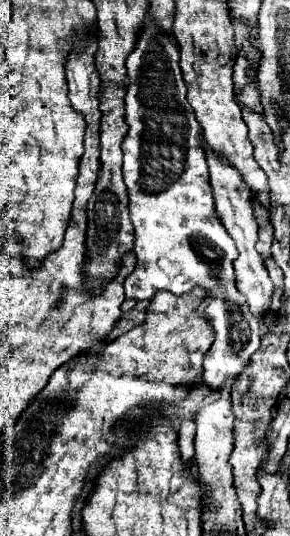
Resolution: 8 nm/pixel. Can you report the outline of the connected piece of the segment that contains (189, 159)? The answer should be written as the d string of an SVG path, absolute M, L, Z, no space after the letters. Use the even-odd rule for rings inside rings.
M146 16L146 26L138 36L138 44L134 52L126 60L130 84L126 88L126 122L130 126L124 142L124 184L128 188L130 198L130 222L134 224L134 252L136 252L136 268L132 274L124 278L124 294L126 298L148 300L156 290L168 290L176 296L192 292L196 286L206 290L204 306L200 314L212 324L216 340L210 350L204 354L204 382L216 390L224 388L244 366L248 366L248 358L260 348L260 322L248 310L246 298L236 288L234 276L234 260L238 258L238 250L234 240L228 236L226 228L220 222L220 216L214 208L212 188L208 182L208 166L206 154L200 146L200 124L192 114L192 106L186 100L186 84L182 80L182 72L178 66L178 46L176 42L162 34L156 26L150 24Z

